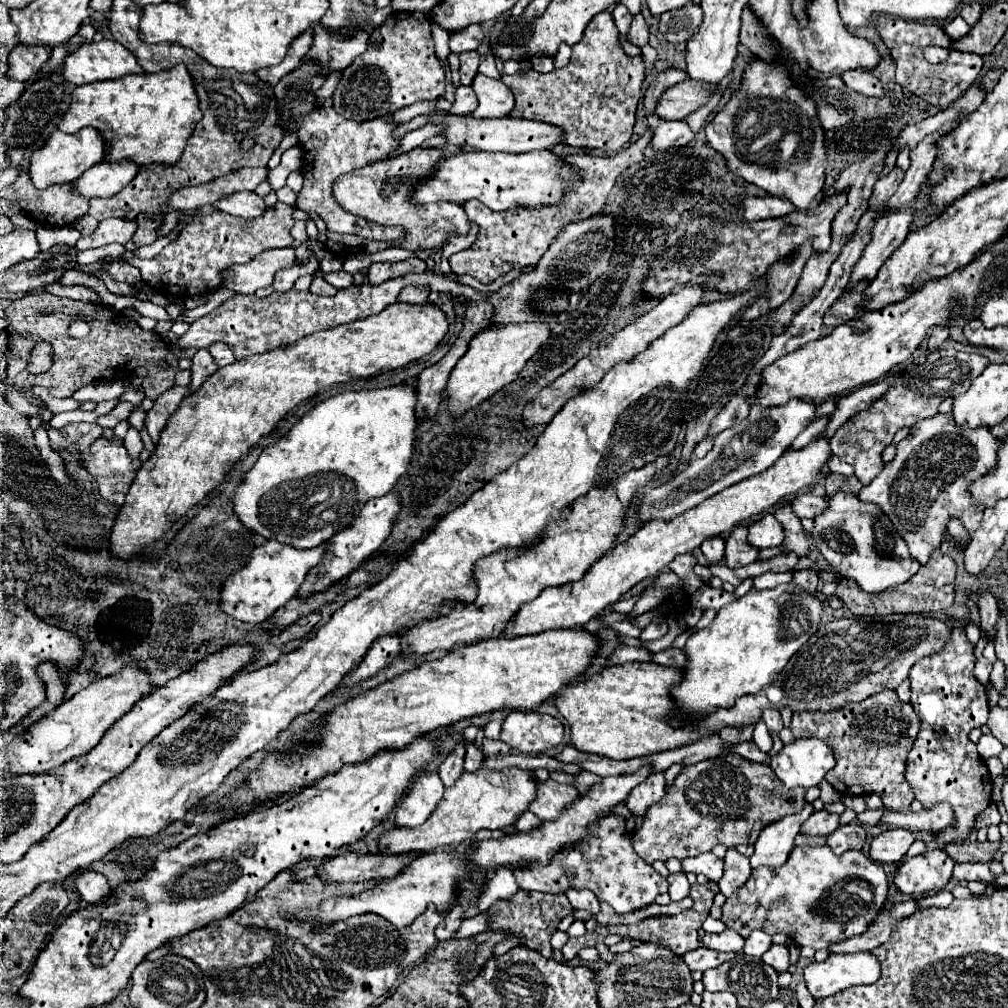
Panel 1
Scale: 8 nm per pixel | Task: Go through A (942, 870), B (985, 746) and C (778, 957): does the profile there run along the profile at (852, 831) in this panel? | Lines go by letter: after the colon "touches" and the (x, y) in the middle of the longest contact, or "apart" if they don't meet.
A: apart
B: apart
C: apart

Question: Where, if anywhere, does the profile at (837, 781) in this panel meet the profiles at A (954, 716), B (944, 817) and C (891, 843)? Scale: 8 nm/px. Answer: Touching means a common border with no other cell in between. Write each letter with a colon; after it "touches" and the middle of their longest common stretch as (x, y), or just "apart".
A: touches (910, 749)
B: touches (897, 811)
C: apart

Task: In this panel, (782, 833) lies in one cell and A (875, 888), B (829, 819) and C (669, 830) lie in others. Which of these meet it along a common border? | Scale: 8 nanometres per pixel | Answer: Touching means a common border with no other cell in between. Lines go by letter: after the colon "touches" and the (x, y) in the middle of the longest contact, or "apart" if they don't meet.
A: touches (779, 866)
B: touches (804, 821)
C: touches (778, 821)

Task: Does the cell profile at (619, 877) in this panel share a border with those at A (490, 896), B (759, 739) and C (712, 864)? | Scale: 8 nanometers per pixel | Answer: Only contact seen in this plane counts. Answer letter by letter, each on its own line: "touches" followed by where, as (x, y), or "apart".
A: touches (515, 879)
B: apart
C: apart

